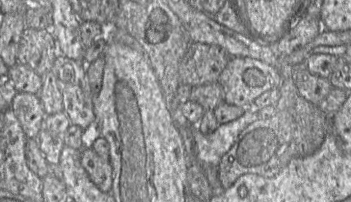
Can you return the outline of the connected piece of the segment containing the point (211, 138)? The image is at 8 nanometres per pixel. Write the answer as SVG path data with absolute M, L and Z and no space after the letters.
M249 107L245 108L241 117L228 123L220 124L210 134L203 134L197 125L193 125L196 160L202 167L218 167L221 158L233 146L239 133L259 118L258 110Z

